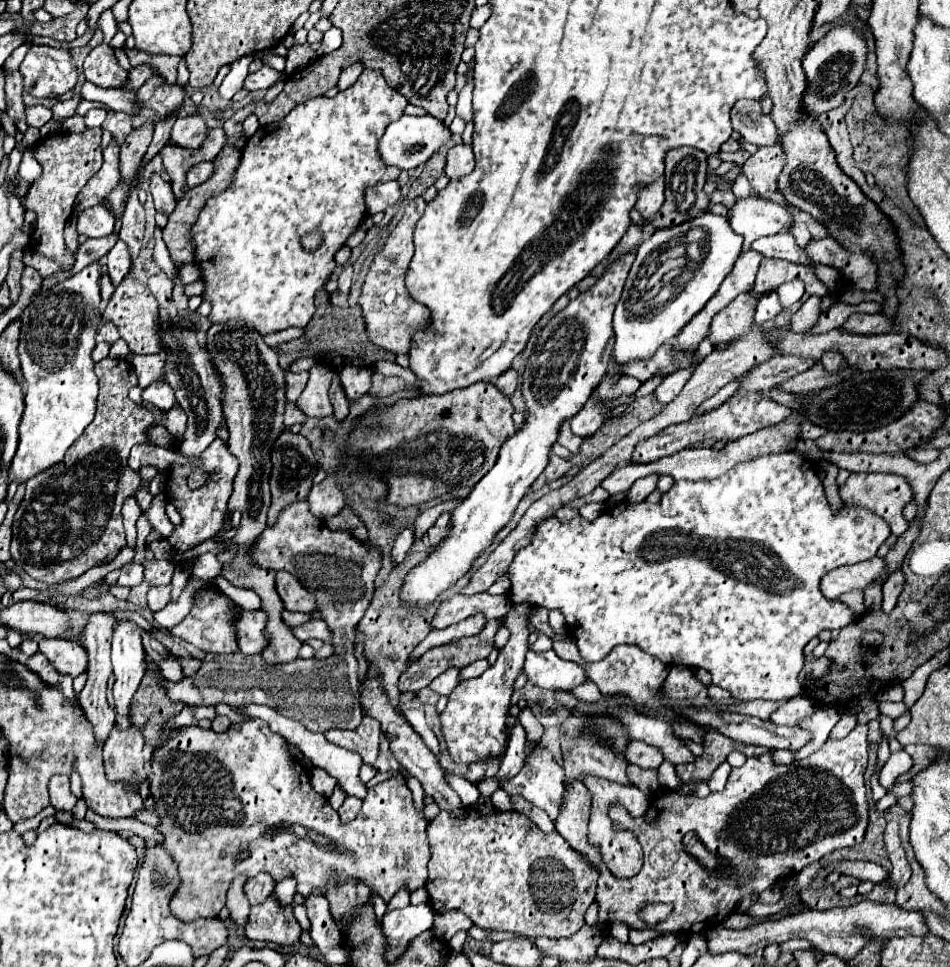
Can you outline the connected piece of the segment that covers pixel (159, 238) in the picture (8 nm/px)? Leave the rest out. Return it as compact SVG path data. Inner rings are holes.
M159 227L155 228L154 238L154 261L157 263L157 265L159 265L161 270L164 271L169 278L174 280L175 275L177 274L177 270L175 269L175 266L171 261L169 251L167 249L167 246L165 245L165 242L163 241L162 229L160 229Z

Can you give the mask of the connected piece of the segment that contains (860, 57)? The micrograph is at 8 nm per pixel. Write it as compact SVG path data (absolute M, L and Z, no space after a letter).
M855 21L853 25L837 25L829 31L815 47L811 47L803 59L803 69L807 75L807 91L803 95L803 109L805 113L815 119L817 115L839 107L845 101L845 93L851 91L863 73L865 67L865 33L861 31L861 23Z

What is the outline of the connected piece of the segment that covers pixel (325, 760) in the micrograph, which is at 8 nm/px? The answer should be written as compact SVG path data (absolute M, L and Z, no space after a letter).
M241 707L239 711L241 715L251 715L251 717L259 717L263 721L267 721L267 725L271 727L271 731L279 733L281 737L285 737L291 745L299 747L301 753L305 755L305 759L311 763L313 769L323 769L325 773L329 773L337 785L347 793L347 795L353 795L357 799L363 799L367 795L367 787L359 781L359 767L361 767L361 757L353 751L347 751L347 749L341 749L337 745L331 745L323 733L313 733L313 731L307 731L299 721L293 721L293 719L287 719L283 715L279 715L277 711L271 711L271 707Z

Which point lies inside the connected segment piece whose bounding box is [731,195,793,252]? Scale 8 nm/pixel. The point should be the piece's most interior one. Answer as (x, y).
(753, 217)

